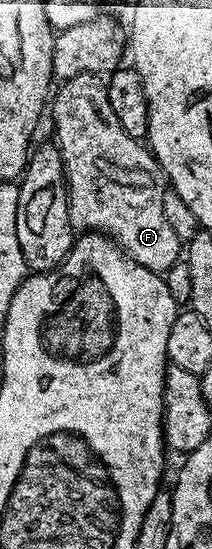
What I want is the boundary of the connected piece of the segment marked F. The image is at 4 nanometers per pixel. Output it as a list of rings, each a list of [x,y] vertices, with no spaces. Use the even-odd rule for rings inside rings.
[[[86,74],[84,76],[76,76],[70,80],[64,81],[60,85],[61,88],[56,89],[55,95],[51,100],[51,116],[53,112],[53,128],[57,131],[55,143],[62,154],[62,164],[65,167],[65,180],[69,183],[69,223],[73,225],[78,233],[84,234],[87,232],[99,232],[114,240],[122,250],[135,262],[139,262],[143,266],[147,266],[153,272],[165,274],[170,267],[177,261],[180,261],[183,256],[183,241],[176,236],[175,231],[167,222],[166,215],[163,214],[163,194],[167,189],[167,177],[165,171],[157,164],[156,158],[148,147],[140,139],[132,137],[123,130],[119,119],[115,116],[114,110],[111,110],[106,81],[97,74]]]

